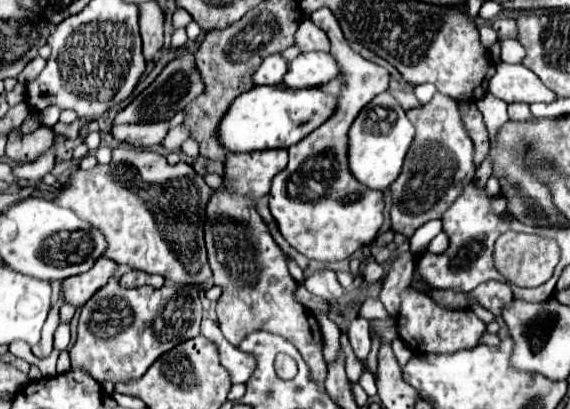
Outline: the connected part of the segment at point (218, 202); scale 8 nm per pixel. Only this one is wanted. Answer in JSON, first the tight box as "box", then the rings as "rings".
{"box":[205,149,327,389],"rings":[[[287,149],[229,153],[225,163],[225,189],[217,189],[207,205],[205,245],[209,253],[209,265],[213,269],[213,283],[223,289],[217,301],[219,329],[231,345],[239,345],[239,339],[247,331],[265,329],[291,341],[305,363],[311,367],[313,379],[323,389],[327,365],[323,359],[323,337],[317,317],[295,299],[297,283],[287,271],[287,261],[279,245],[273,241],[267,225],[255,213],[255,199],[267,195],[271,179],[285,169],[289,155]]]}

